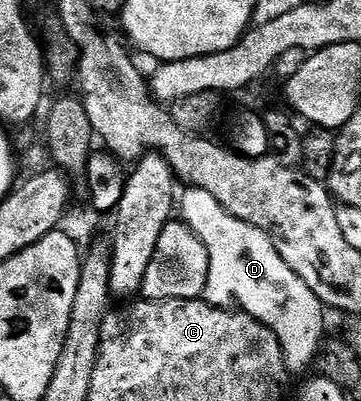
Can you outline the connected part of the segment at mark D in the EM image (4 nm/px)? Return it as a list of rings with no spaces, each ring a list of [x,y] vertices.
[[[188,188],[186,192],[177,205],[178,212],[183,212],[181,220],[205,243],[205,251],[209,253],[209,279],[202,300],[220,307],[236,305],[269,327],[281,343],[288,374],[310,370],[325,340],[323,302],[305,287],[260,229],[225,211],[209,191]]]

